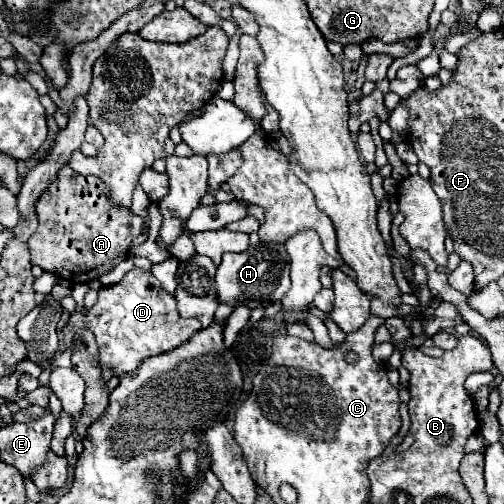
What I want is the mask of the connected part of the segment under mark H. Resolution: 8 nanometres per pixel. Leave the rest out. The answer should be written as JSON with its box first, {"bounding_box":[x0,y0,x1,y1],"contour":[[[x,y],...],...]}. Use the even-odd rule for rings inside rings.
{"bounding_box":[216,244,290,310],"contour":[[[258,244],[250,246],[242,254],[226,254],[222,256],[222,264],[216,270],[216,296],[218,304],[226,304],[230,308],[246,306],[250,310],[254,308],[266,308],[272,302],[286,296],[290,290],[290,272],[284,244]],[[252,250],[252,254],[248,252]]]}

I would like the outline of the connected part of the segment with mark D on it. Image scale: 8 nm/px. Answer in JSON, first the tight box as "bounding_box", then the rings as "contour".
{"bounding_box":[88,268,202,380],"contour":[[[134,268],[118,284],[100,288],[98,300],[88,312],[88,328],[96,336],[100,364],[104,376],[110,380],[112,374],[122,376],[134,370],[138,362],[148,356],[170,352],[188,342],[202,324],[194,318],[182,318],[174,304],[174,296],[160,288],[160,282],[148,270]]]}

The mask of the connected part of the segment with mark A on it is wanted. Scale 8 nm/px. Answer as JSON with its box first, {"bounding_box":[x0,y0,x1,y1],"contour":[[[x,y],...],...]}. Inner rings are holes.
{"bounding_box":[28,166,142,282],"contour":[[[64,166],[58,172],[58,178],[46,188],[44,196],[40,196],[36,208],[40,224],[28,240],[32,264],[38,264],[42,270],[52,272],[68,282],[90,282],[110,272],[118,262],[126,260],[130,242],[142,232],[140,216],[124,208],[114,208],[110,200],[106,200],[106,186],[96,176],[82,176],[74,172],[70,166]]]}

